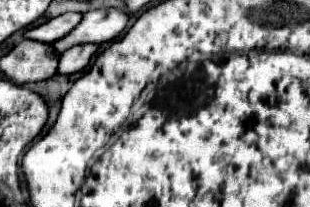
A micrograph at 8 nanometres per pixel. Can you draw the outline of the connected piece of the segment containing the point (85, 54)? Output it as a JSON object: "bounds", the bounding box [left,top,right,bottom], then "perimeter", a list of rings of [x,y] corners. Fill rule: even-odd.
{"bounds":[58,44,98,74],"perimeter":[[[78,44],[78,46],[68,48],[66,52],[62,52],[58,72],[60,74],[74,74],[74,72],[84,70],[90,64],[96,50],[98,50],[98,44]]]}

